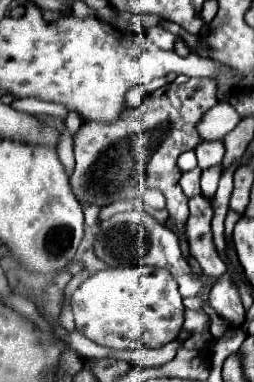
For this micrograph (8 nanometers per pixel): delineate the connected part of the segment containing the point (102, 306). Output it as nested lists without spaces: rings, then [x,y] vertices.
[[[150,266],[134,268],[106,268],[88,276],[80,288],[72,294],[72,312],[76,320],[76,330],[82,332],[88,340],[106,346],[110,350],[140,350],[140,348],[160,348],[166,342],[172,342],[178,336],[178,330],[184,324],[184,304],[178,294],[178,284],[166,270]]]

